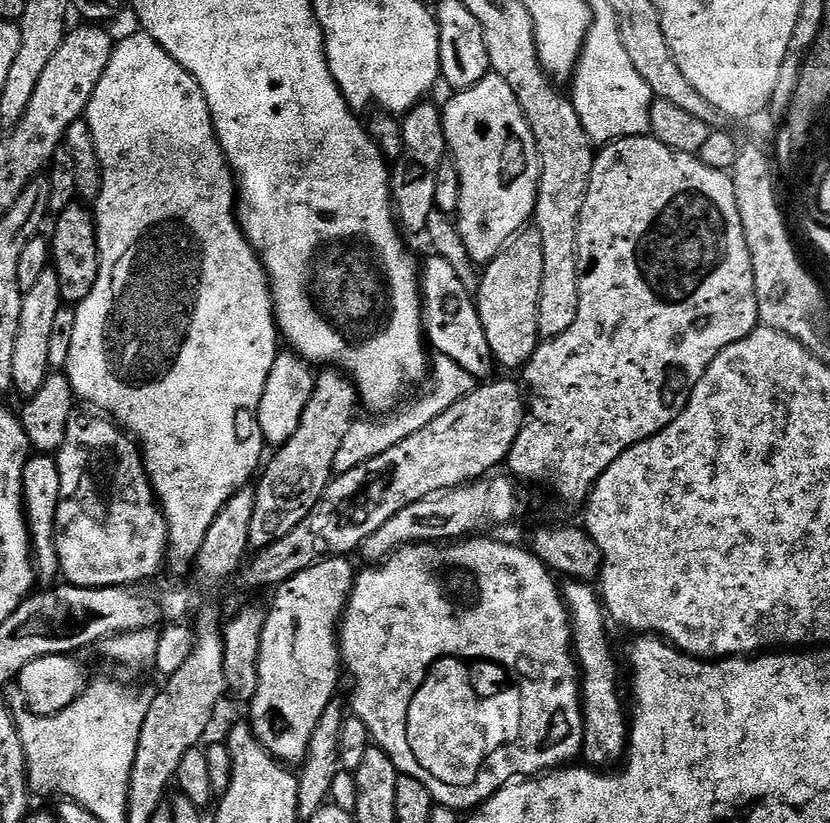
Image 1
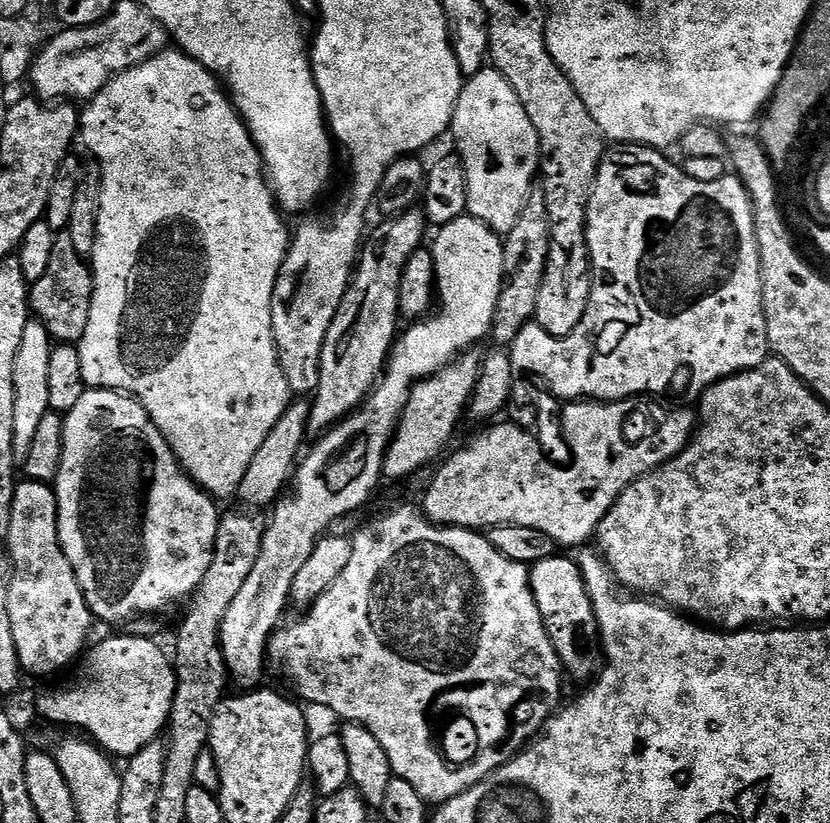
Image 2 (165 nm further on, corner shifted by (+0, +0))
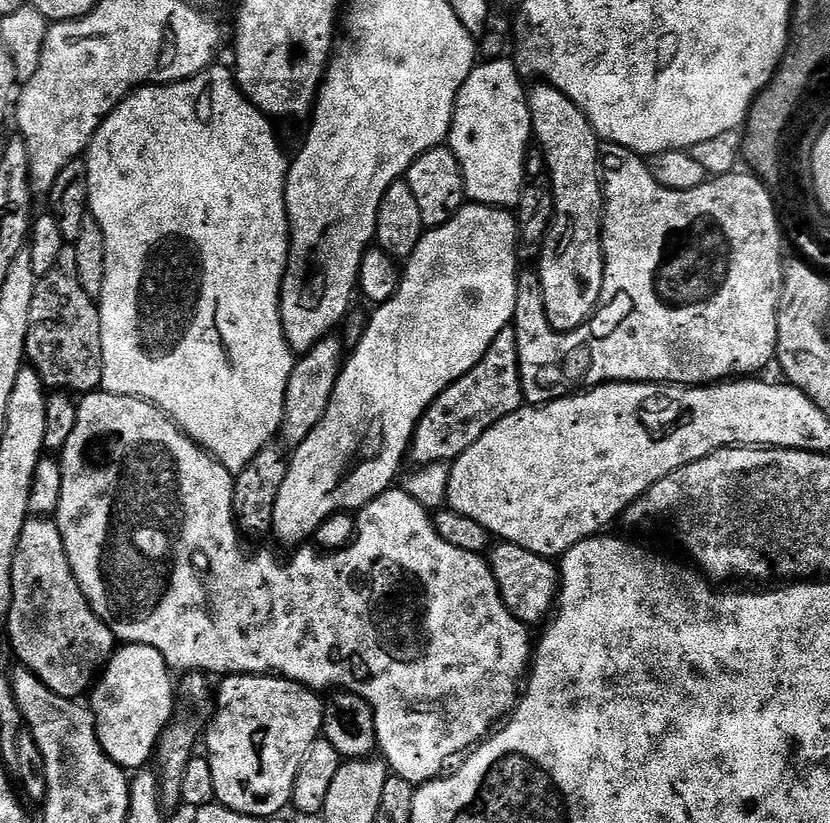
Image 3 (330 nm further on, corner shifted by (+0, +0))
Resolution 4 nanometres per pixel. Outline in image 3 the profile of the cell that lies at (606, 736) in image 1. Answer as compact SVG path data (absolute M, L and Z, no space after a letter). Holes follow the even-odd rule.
M500 542L491 549L492 573L498 582L502 602L514 618L526 626L543 625L553 615L560 594L560 570L549 557L530 554L522 546Z

